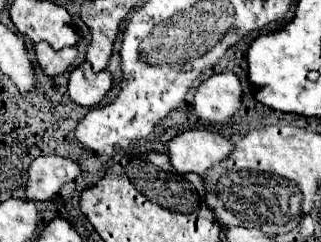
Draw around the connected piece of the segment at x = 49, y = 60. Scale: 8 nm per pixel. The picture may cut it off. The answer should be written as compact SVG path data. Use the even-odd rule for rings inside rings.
M36 43L34 53L36 53L36 61L38 61L40 69L48 77L56 77L56 75L64 73L76 59L74 47L64 47L60 51L54 51L48 43Z

